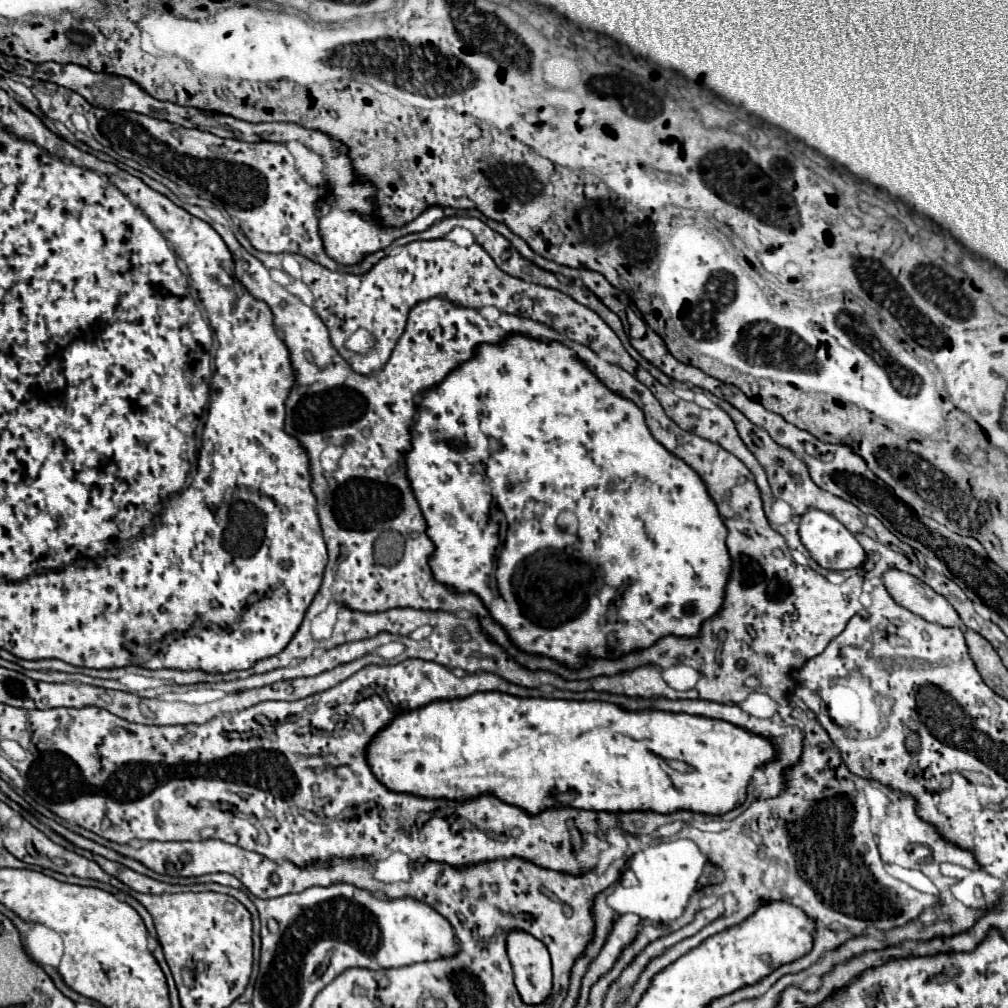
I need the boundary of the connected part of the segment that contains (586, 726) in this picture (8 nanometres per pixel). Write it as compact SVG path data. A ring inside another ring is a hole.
M478 692L474 696L466 696L466 700L434 700L434 704L426 704L426 708L418 708L418 712L402 712L396 716L370 744L366 746L366 762L374 772L376 780L390 788L390 792L406 792L412 796L430 796L432 800L470 800L470 796L482 796L482 792L494 792L498 800L506 800L506 804L514 804L522 808L526 814L536 816L546 808L554 808L554 804L570 804L570 808L590 808L594 812L662 812L674 814L680 810L690 810L708 816L720 816L736 806L746 802L746 790L752 782L754 770L766 766L774 760L778 752L774 752L774 744L766 740L766 736L754 736L754 732L746 732L746 728L738 728L726 720L714 720L706 716L690 716L690 714L672 714L672 712L626 712L608 702L574 702L574 700L546 700L546 698L518 698L502 692ZM672 762L684 762L690 768L678 770Z

